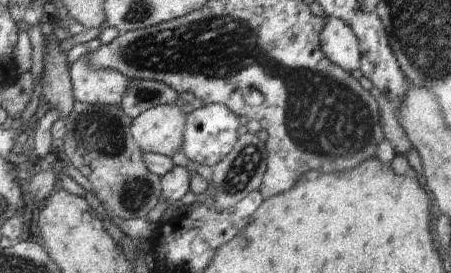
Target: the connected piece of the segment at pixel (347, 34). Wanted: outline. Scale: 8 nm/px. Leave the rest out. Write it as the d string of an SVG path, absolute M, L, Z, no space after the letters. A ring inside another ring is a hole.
M328 18L320 34L321 52L347 73L360 69L359 43L353 31L342 20Z

